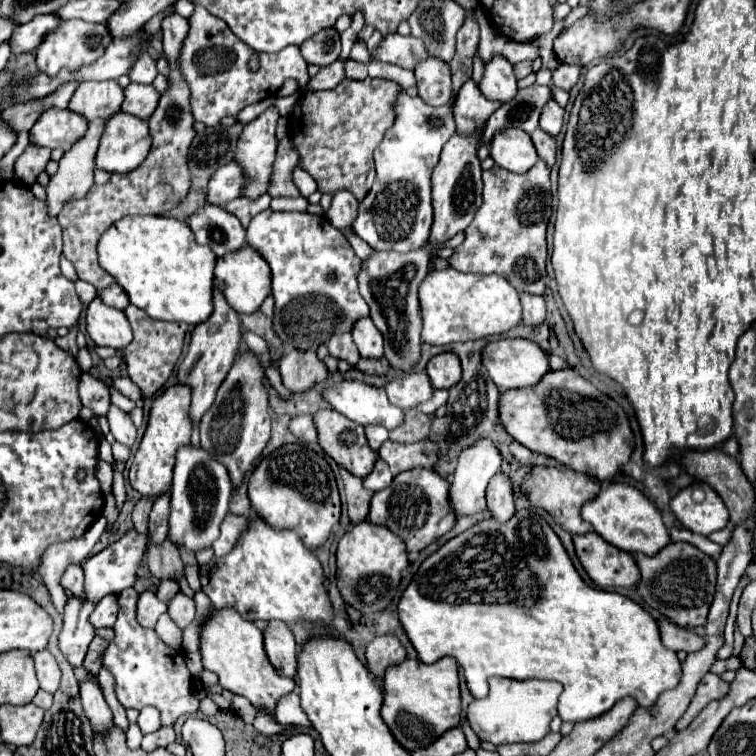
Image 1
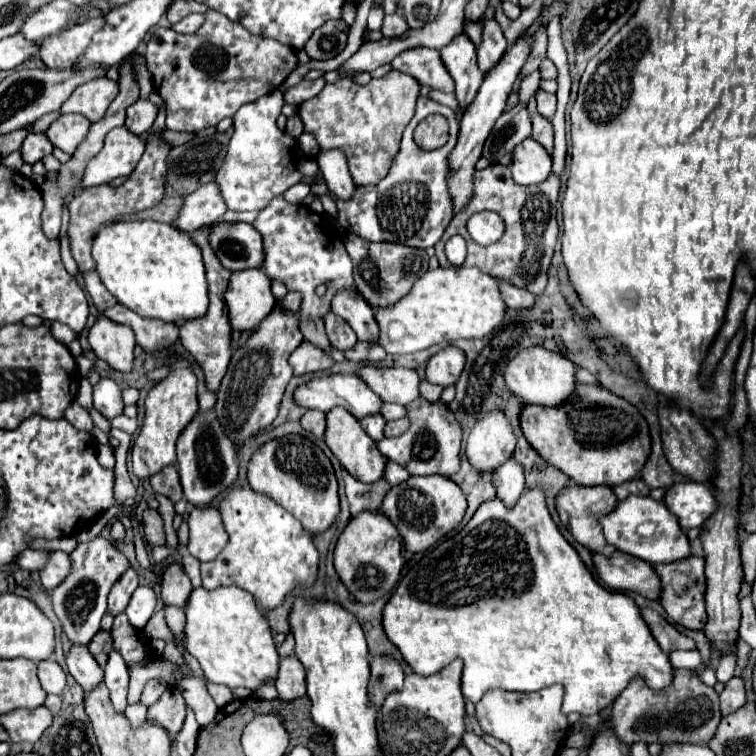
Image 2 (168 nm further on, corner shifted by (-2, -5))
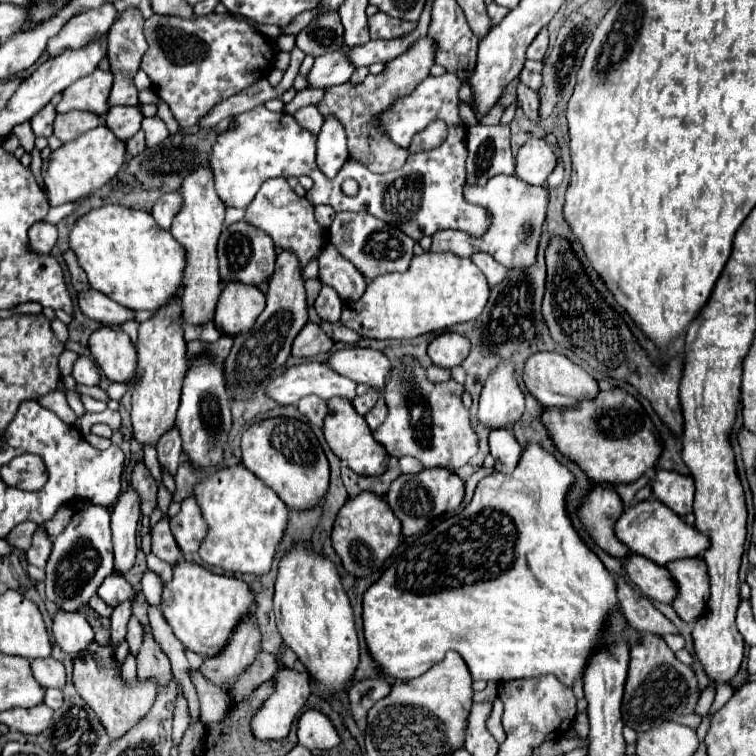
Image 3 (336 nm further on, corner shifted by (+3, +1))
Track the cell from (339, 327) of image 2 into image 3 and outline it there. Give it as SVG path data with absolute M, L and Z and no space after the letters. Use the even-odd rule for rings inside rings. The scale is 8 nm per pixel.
M323 285L319 297L315 299L315 311L321 319L325 321L339 321L341 317L341 309L343 309L343 303L339 299L339 295L335 293L335 289L331 289L329 285Z

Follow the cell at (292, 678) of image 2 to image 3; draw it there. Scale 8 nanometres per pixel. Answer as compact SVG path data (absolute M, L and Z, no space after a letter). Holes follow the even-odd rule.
M295 669L275 671L273 677L277 681L277 689L253 717L251 731L255 737L277 741L287 737L297 713L311 695L311 687L307 673L299 673Z

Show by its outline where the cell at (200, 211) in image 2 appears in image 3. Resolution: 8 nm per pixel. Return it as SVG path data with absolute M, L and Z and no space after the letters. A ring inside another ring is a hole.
M177 191L159 197L159 199L155 201L153 209L151 209L151 215L153 215L153 219L157 221L157 225L163 227L163 229L169 229L173 217L175 217L175 213L179 211L179 205L181 205L181 203L183 203L183 201L181 201L181 197L179 197Z

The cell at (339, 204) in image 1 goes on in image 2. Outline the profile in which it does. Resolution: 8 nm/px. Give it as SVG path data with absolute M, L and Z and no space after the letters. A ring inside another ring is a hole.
M324 151L318 155L318 165L324 173L324 179L328 183L328 189L332 195L336 195L340 201L350 201L356 185L350 177L346 159L342 151Z

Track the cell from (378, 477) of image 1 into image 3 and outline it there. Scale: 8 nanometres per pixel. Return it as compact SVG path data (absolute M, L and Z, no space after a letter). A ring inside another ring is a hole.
M401 457L401 459L399 459L399 465L401 465L401 471L403 471L403 473L419 473L419 471L425 469L425 467L421 465L421 461L417 461L415 457Z

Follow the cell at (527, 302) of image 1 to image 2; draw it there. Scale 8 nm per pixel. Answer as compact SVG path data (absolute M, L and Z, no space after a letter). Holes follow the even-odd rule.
M502 281L500 283L502 291L504 291L504 301L510 309L514 311L522 311L522 309L532 309L536 305L536 297L526 291L526 289L520 289L520 287L512 287L510 283Z

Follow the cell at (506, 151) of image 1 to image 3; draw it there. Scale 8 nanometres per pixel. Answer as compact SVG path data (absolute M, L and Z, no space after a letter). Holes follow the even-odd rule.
M529 139L517 155L515 175L529 185L547 185L547 177L557 165L557 157L545 139Z

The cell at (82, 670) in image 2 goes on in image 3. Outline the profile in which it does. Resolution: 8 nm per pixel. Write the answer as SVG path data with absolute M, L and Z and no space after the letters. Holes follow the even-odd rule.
M57 609L53 617L53 637L57 645L71 657L85 653L93 639L93 629L81 611Z

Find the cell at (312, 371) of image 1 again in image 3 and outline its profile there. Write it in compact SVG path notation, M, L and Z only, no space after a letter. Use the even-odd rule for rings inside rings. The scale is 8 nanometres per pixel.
M309 321L293 341L293 355L315 357L317 353L329 353L331 347L333 347L331 337L327 337L319 325Z

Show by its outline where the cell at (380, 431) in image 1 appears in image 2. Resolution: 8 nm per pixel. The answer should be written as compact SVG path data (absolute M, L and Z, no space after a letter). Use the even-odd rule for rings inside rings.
M374 415L374 417L368 417L368 419L362 419L362 429L374 439L374 441L382 441L384 439L384 417L382 415Z

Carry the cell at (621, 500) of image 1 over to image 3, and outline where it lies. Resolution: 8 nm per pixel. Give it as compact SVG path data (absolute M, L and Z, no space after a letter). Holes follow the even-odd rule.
M647 499L637 505L627 507L625 513L619 517L619 521L615 523L615 531L617 531L615 535L619 537L619 541L629 545L631 553L643 555L661 567L677 559L701 557L711 545L709 537L699 533L695 527L687 525L675 511L671 511L667 505L663 505L657 499Z

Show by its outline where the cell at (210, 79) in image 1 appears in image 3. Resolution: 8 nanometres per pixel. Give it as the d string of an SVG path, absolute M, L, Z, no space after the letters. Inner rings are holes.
M211 13L211 15L205 15L205 17L199 17L199 19L183 19L183 17L173 17L173 15L151 15L147 21L145 21L145 27L143 27L143 33L145 33L145 39L149 43L149 49L147 53L143 55L141 59L141 69L149 75L151 79L151 89L155 89L155 93L171 107L171 113L173 117L177 119L177 123L181 127L193 127L195 121L199 121L199 117L203 117L203 113L207 113L207 109L211 109L211 105L243 91L247 85L253 85L259 77L267 77L273 67L275 67L275 53L273 53L273 47L271 47L271 41L265 39L263 35L259 35L251 25L247 25L245 21L239 21L231 15L217 15L217 13Z

